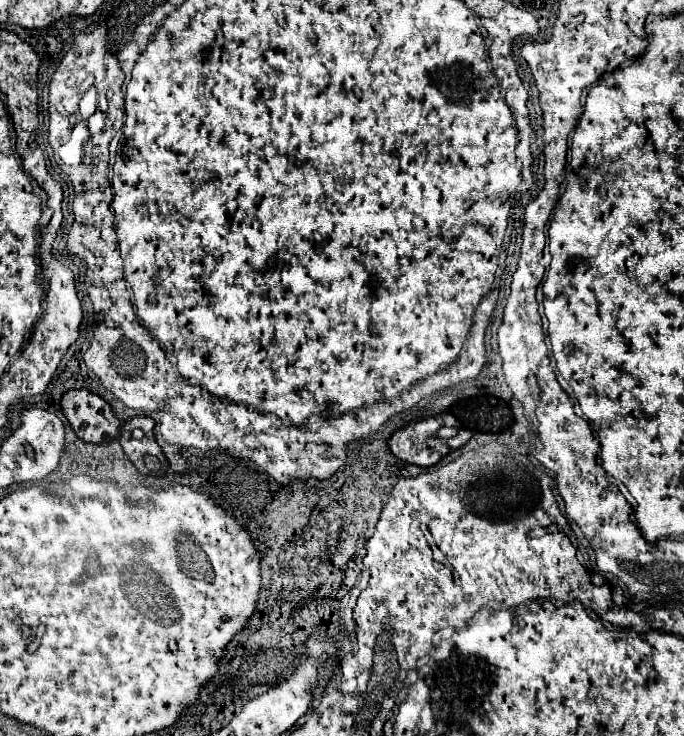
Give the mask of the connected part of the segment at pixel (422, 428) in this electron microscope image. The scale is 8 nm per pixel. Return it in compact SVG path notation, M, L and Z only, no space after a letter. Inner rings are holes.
M439 414L435 418L421 420L413 426L395 432L389 440L391 452L409 464L415 466L433 466L451 450L461 446L461 424L451 414ZM455 426L459 434L455 438L437 438L439 428Z

